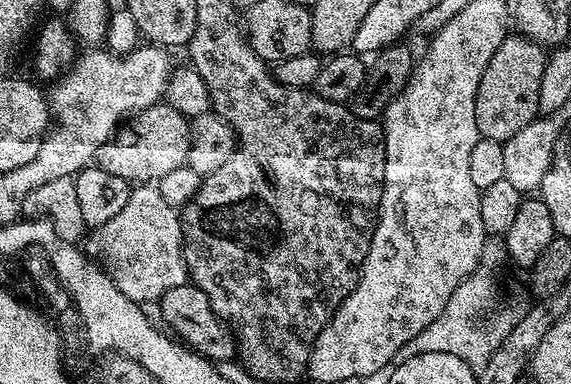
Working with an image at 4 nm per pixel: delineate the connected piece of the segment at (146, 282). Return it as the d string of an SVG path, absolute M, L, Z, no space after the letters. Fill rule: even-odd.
M157 186L135 187L120 214L104 226L89 229L84 251L110 277L120 294L139 306L146 306L149 300L161 301L164 293L188 280L182 253L182 218L179 209L168 206Z

